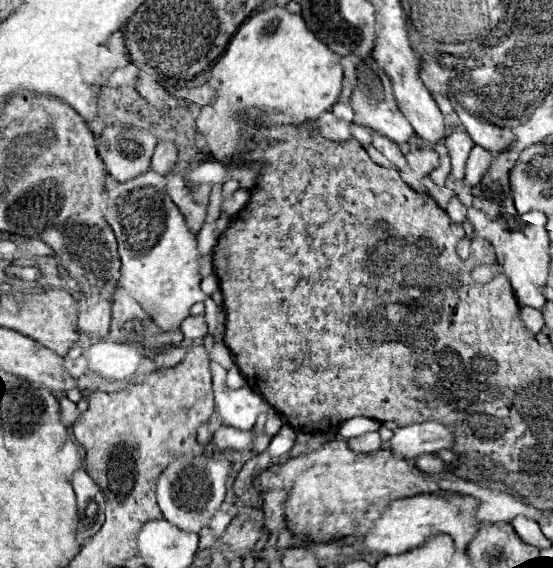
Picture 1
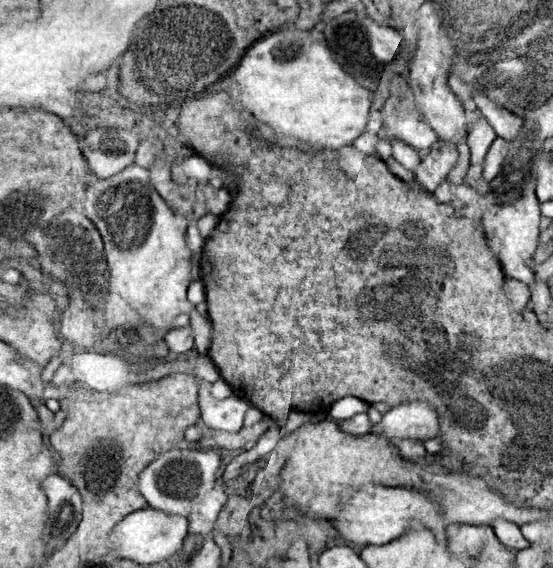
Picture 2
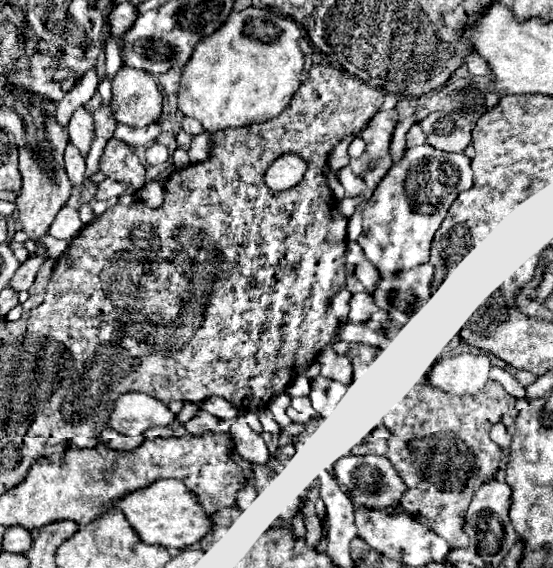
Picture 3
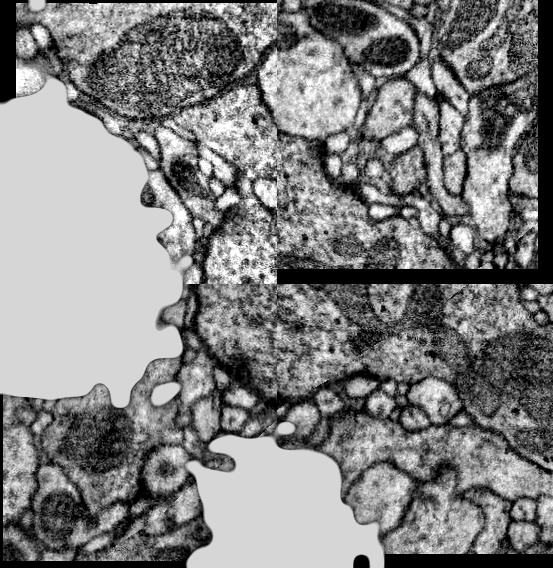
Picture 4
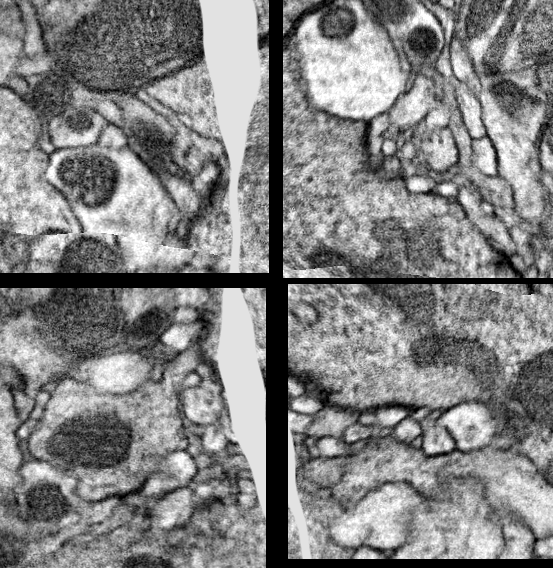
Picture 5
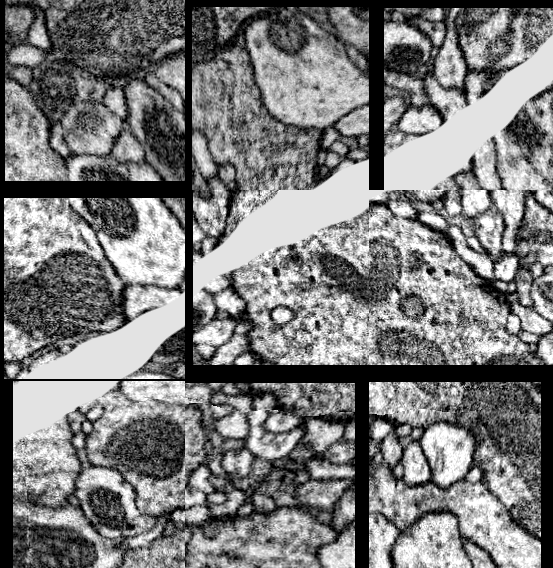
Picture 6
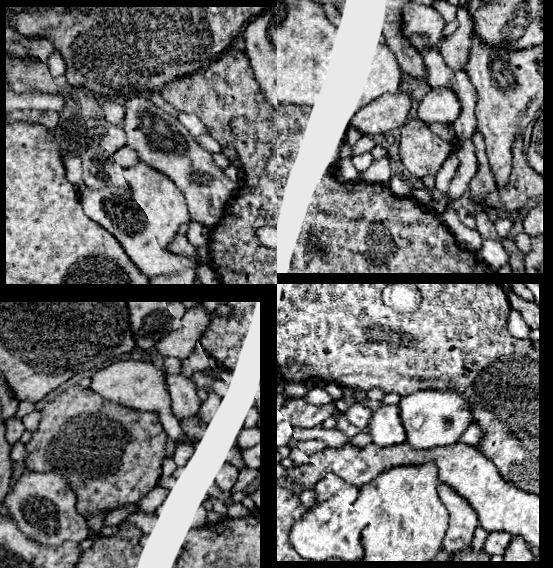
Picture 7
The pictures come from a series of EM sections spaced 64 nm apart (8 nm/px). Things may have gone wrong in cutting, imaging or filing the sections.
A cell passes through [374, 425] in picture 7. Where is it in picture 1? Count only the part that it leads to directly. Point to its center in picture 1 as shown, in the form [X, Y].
[428, 463]

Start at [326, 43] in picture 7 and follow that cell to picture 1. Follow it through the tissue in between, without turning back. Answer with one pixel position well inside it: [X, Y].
[268, 71]

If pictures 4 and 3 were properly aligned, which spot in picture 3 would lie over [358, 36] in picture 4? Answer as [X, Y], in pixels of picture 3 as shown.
[176, 31]

